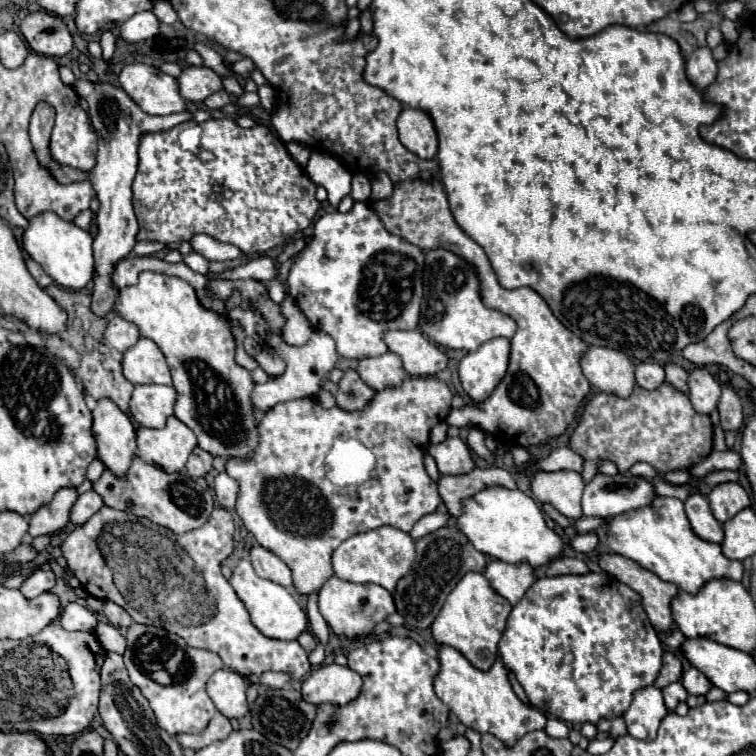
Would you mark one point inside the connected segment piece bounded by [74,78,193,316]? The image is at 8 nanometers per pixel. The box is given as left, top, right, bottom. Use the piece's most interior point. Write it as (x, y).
(120, 123)

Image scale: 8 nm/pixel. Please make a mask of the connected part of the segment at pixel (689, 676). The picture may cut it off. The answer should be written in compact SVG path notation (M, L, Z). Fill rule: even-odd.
M688 668L682 676L682 686L688 694L706 694L710 690L710 680L696 668Z

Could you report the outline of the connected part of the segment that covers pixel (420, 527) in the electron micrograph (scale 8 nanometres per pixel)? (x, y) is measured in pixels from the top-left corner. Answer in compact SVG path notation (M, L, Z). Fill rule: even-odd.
M440 512L426 514L426 516L422 516L422 518L414 524L414 528L410 530L410 536L412 536L414 540L420 540L420 538L424 538L426 534L430 534L430 532L442 528L448 518L450 518L448 514L440 514Z

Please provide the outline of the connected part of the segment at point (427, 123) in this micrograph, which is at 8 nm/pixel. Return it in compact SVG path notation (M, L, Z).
M404 108L396 120L400 142L422 160L430 160L438 152L438 138L432 118L422 110Z

